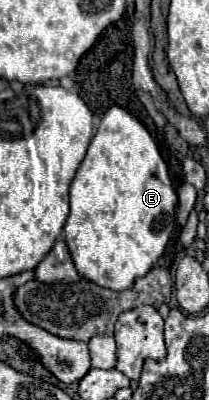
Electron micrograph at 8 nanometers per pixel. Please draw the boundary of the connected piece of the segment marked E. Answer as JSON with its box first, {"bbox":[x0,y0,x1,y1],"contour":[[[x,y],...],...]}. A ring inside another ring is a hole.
{"bbox":[64,106,177,290],"contour":[[[112,106],[94,134],[86,158],[82,160],[70,184],[70,214],[64,226],[66,244],[80,276],[110,290],[132,288],[164,254],[168,240],[176,228],[177,193],[172,188],[168,166],[138,118],[120,106]]]}

